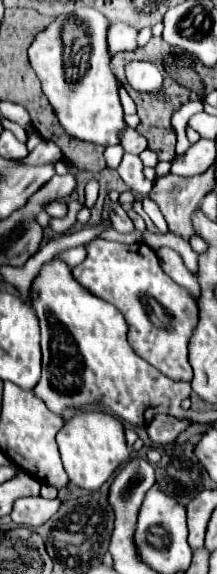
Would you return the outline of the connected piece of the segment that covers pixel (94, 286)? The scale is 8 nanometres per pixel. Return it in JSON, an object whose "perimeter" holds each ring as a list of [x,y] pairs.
{"perimeter":[[[95,239],[87,245],[87,259],[73,267],[73,277],[93,295],[115,305],[123,313],[129,327],[129,345],[141,359],[171,379],[191,381],[193,373],[187,361],[187,341],[195,331],[199,311],[189,293],[165,275],[155,251],[149,245],[123,245]]]}

